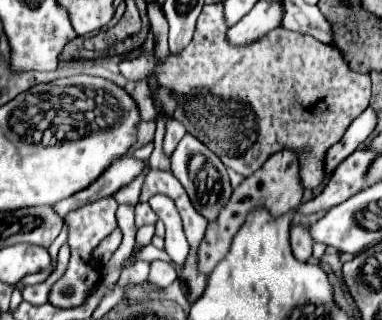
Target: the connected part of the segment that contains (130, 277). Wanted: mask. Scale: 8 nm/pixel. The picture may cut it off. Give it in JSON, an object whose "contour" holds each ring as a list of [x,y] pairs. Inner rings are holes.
{"contour":[[[138,261],[132,269],[124,269],[122,277],[120,277],[120,287],[126,287],[126,283],[142,283],[148,279],[150,273],[150,263],[148,261]]]}

